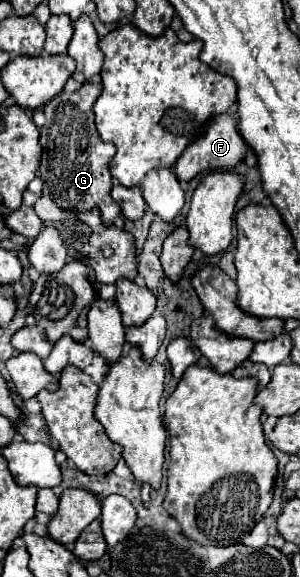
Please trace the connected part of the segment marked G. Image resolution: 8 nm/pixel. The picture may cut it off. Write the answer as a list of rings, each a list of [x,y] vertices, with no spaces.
[[[94,82],[82,84],[80,90],[72,94],[58,94],[44,106],[46,124],[40,128],[42,144],[42,162],[40,178],[44,180],[42,192],[52,198],[52,202],[64,210],[92,210],[98,208],[102,222],[112,226],[120,216],[120,206],[112,200],[112,176],[108,162],[116,154],[116,148],[108,142],[102,142],[96,126],[92,106],[100,96],[102,86]]]

